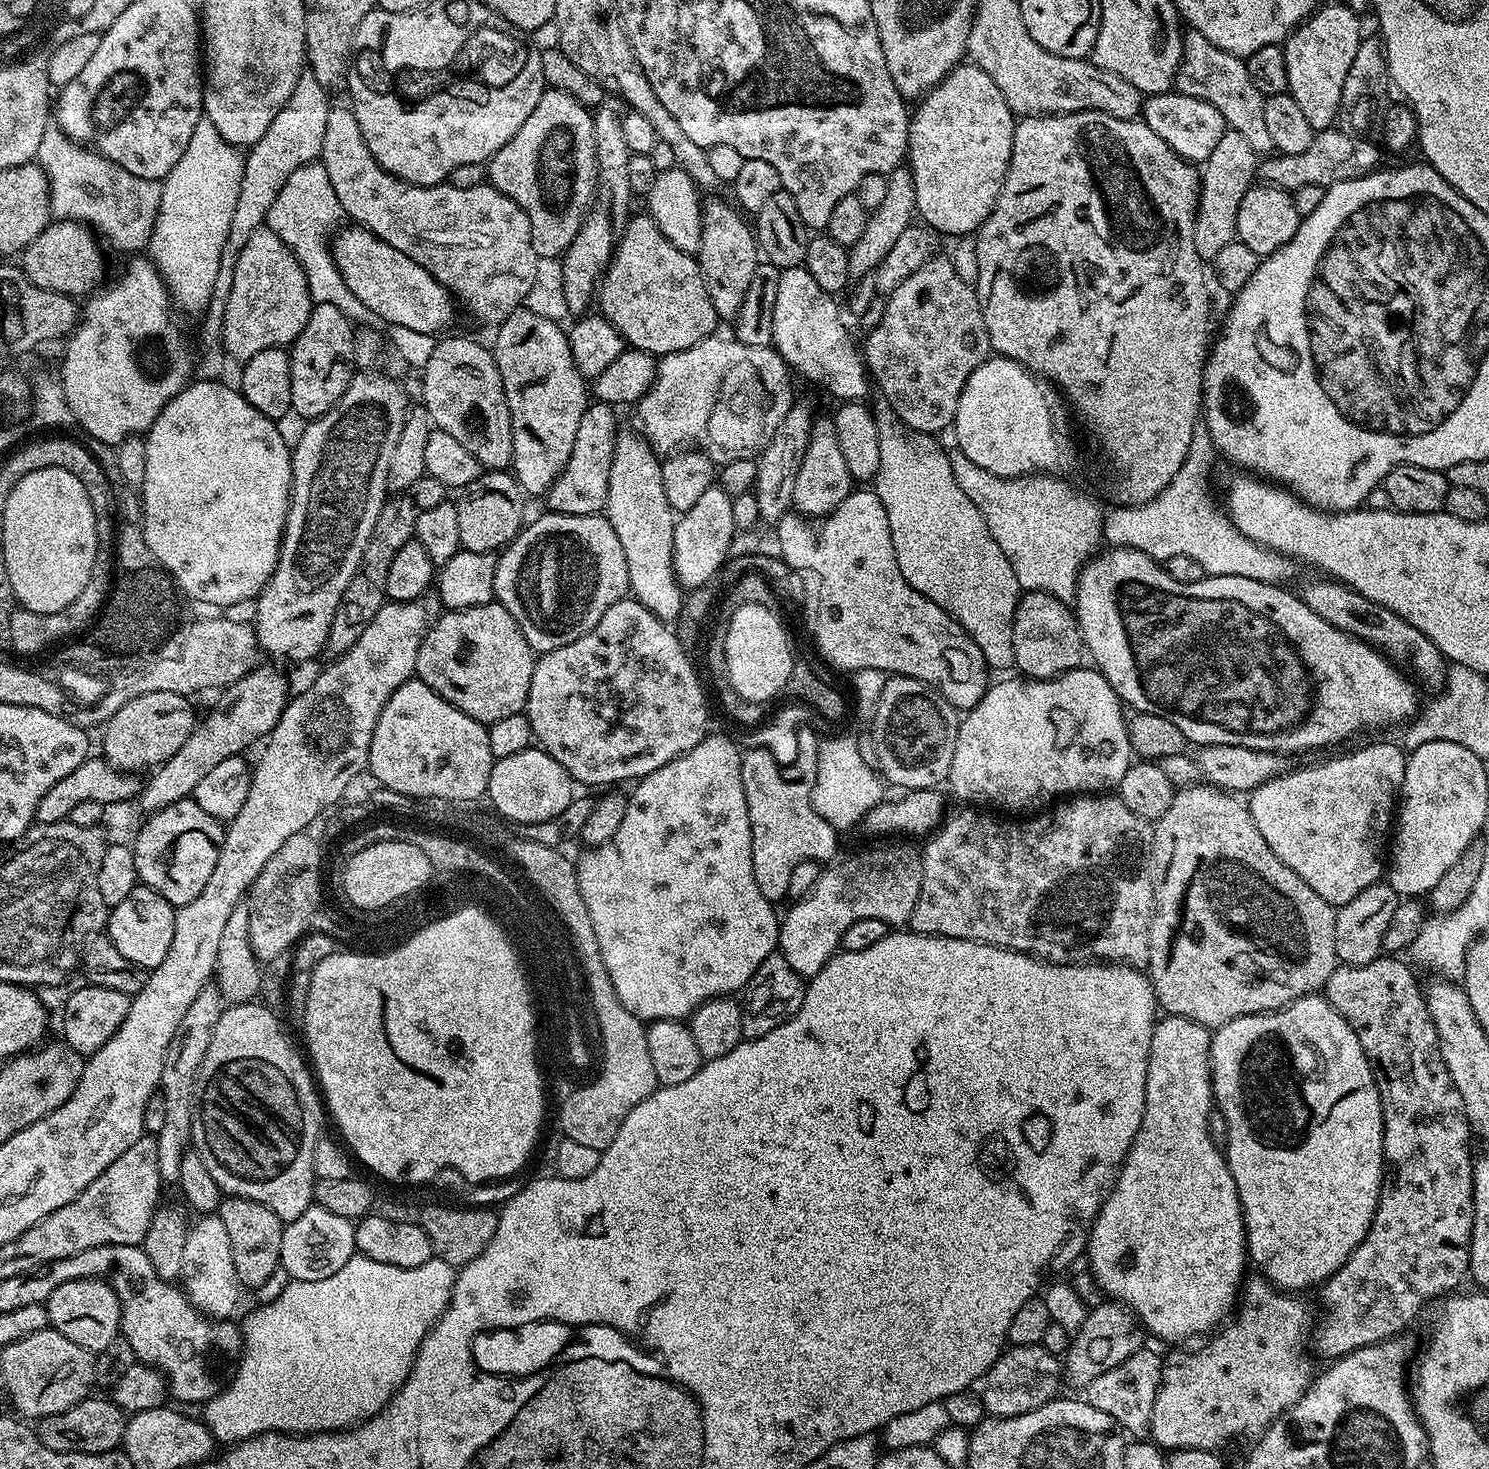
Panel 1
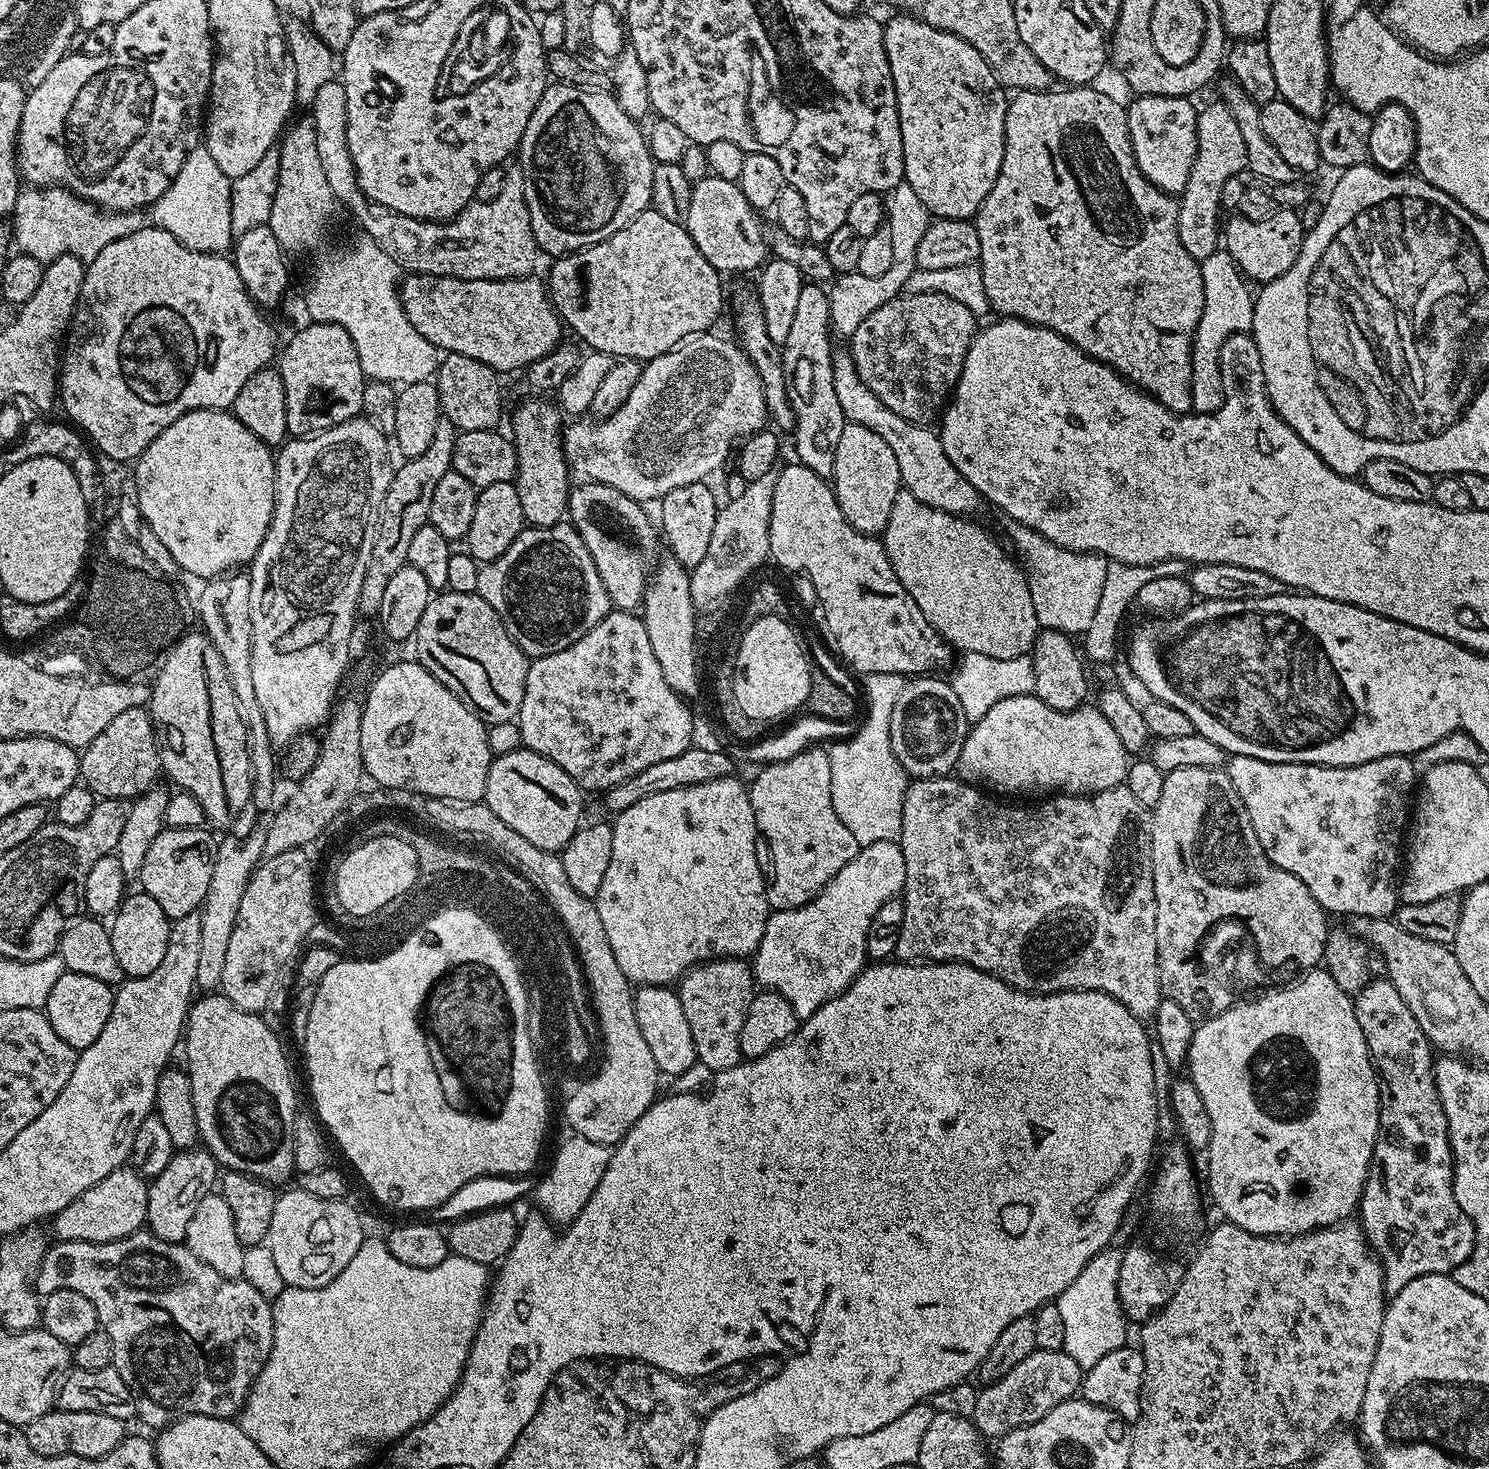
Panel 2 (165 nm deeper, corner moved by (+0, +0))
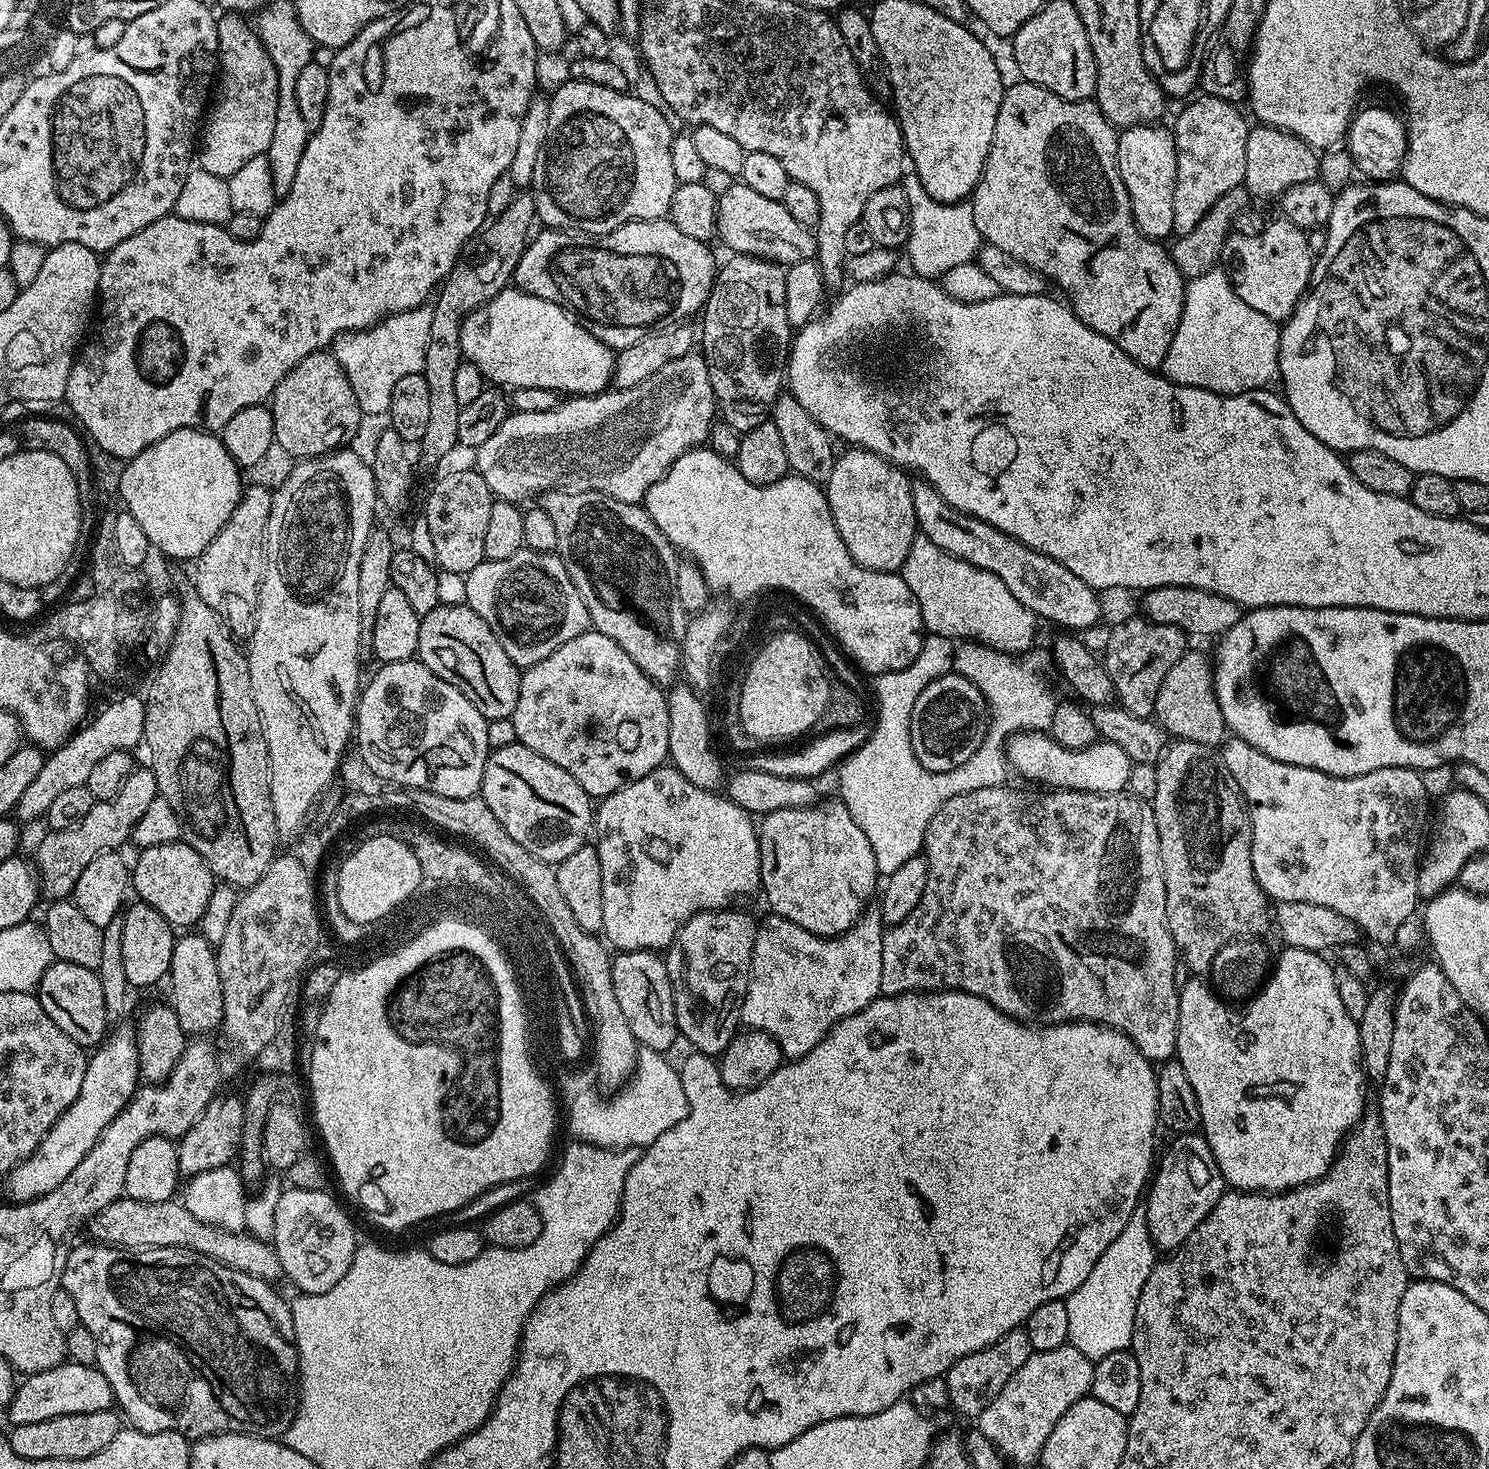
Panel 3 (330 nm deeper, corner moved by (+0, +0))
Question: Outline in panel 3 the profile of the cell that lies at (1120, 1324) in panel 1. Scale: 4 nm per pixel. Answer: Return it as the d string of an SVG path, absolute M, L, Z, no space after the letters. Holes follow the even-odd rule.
M1195 1131L1173 1135L1172 1145L1159 1157L1154 1175L1146 1188L1142 1211L1148 1223L1148 1234L1157 1249L1175 1250L1194 1234L1194 1230L1210 1214L1212 1207L1224 1191L1224 1175L1218 1170L1218 1162L1204 1141Z

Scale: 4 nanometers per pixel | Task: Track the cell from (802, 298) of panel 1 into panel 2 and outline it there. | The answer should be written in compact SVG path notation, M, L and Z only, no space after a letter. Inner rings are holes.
M847 351L835 353L832 361L834 370L834 394L838 394L838 402L842 406L845 421L850 424L861 424L866 430L874 430L878 438L883 438L886 446L894 450L894 458L898 458L900 483L903 491L914 494L918 502L926 502L926 506L934 506L943 512L965 518L975 517L982 505L982 497L966 478L946 458L946 450L942 446L939 435L931 427L922 424L911 424L906 418L898 418L894 410L890 410L880 401L878 394L858 378L858 370L854 366L851 355Z

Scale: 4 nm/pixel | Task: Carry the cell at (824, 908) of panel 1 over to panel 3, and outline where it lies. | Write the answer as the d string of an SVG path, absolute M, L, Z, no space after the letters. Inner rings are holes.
M868 910L861 916L860 921L848 932L843 932L841 936L815 936L810 934L810 930L802 930L802 926L798 926L794 922L790 922L786 918L775 914L768 914L763 921L759 921L756 930L756 941L754 942L754 950L752 951L752 969L750 970L750 982L748 989L744 995L742 1005L742 1020L749 1029L765 1032L770 1034L780 1044L780 1051L785 1057L795 1058L805 1056L810 1050L814 1050L814 1046L818 1046L818 1042L822 1042L822 1038L831 1030L832 1027L842 1018L846 1018L850 1014L858 1014L858 1010L862 1010L870 1002L874 1002L877 996L881 995L880 987L882 986L882 942L884 941L884 933L886 925L881 918L879 911Z

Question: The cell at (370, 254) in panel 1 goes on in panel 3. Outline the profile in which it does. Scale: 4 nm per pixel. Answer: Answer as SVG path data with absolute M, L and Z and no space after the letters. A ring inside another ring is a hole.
M515 286L504 288L494 298L490 298L490 302L486 302L481 308L475 308L464 318L460 345L464 351L463 359L478 366L485 381L508 390L542 386L557 394L595 396L612 384L612 367L616 365L613 349L598 342L598 338L587 332L572 313L565 308L559 308L554 302L546 302Z

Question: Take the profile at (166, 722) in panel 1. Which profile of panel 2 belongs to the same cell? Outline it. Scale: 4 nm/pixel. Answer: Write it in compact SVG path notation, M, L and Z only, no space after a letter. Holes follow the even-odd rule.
M145 707L124 710L87 745L80 756L82 782L99 799L130 800L143 795L161 773L161 757L154 748L156 726Z

